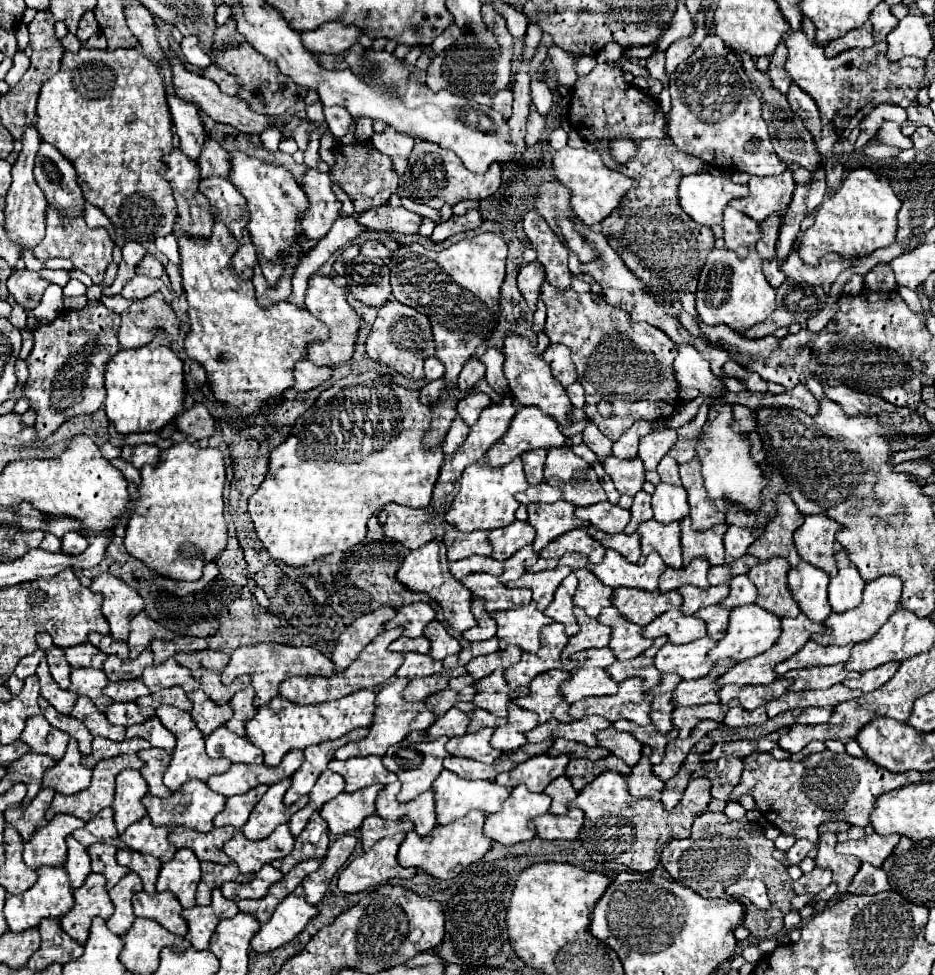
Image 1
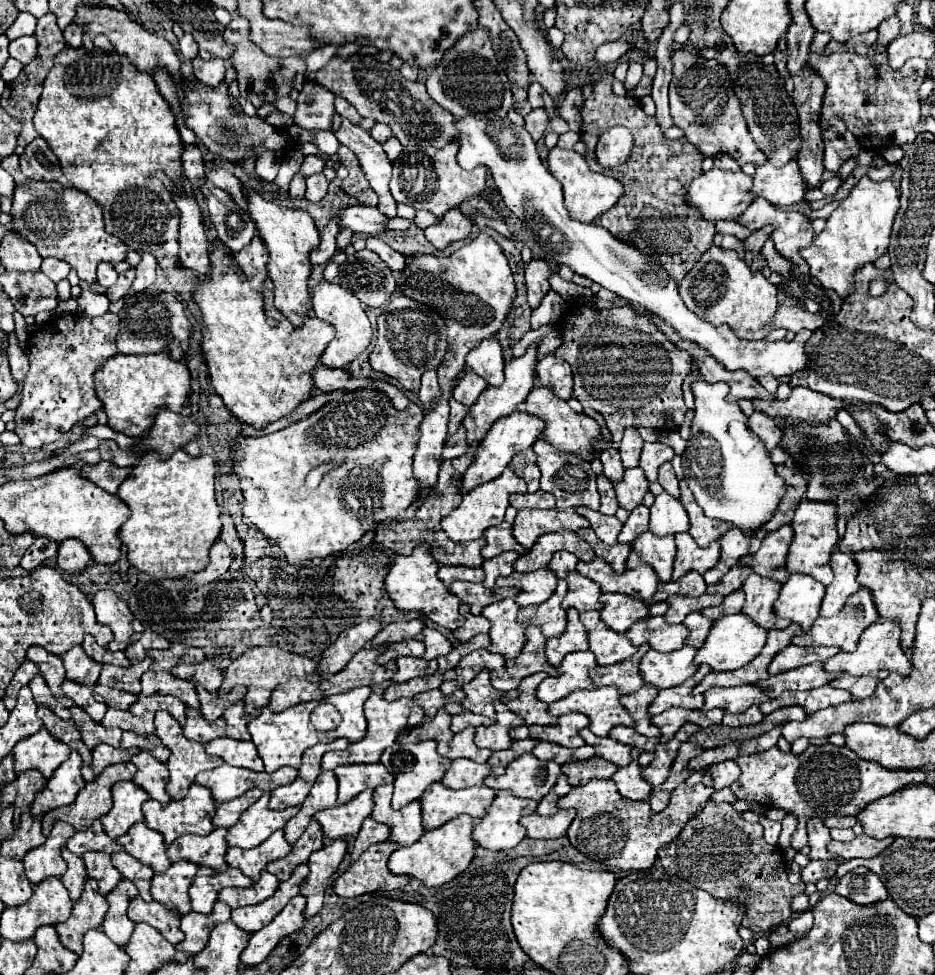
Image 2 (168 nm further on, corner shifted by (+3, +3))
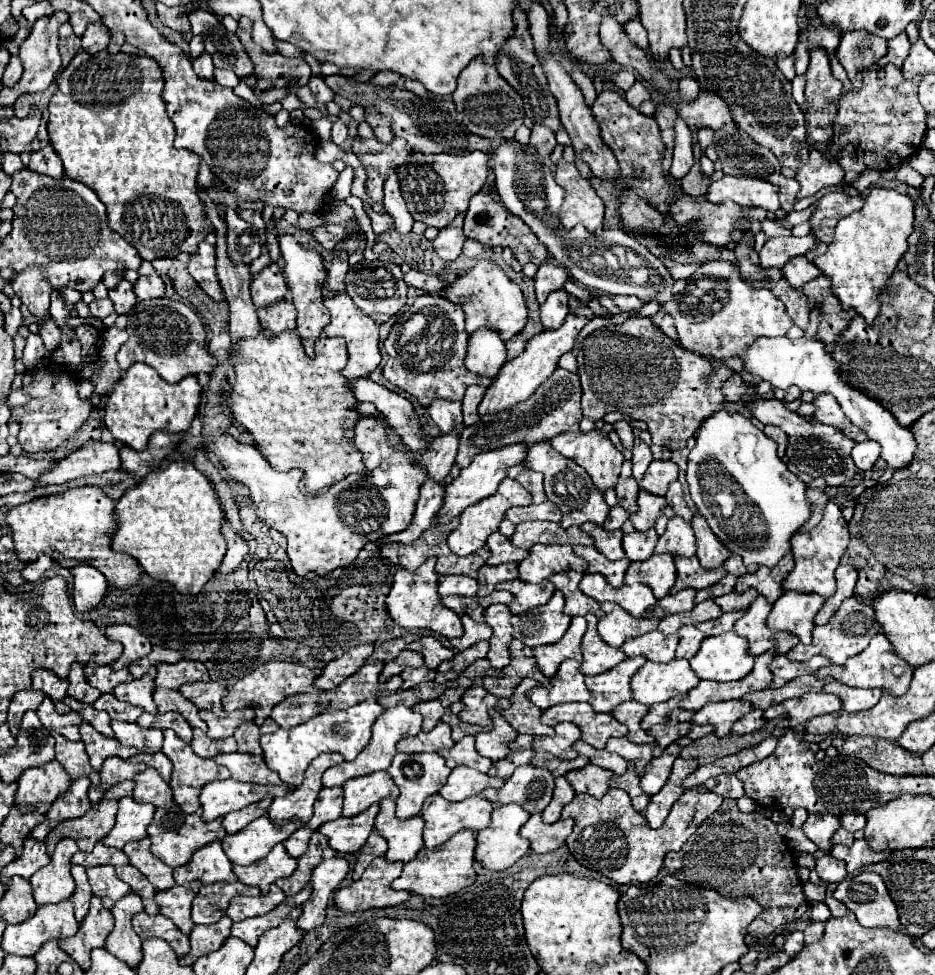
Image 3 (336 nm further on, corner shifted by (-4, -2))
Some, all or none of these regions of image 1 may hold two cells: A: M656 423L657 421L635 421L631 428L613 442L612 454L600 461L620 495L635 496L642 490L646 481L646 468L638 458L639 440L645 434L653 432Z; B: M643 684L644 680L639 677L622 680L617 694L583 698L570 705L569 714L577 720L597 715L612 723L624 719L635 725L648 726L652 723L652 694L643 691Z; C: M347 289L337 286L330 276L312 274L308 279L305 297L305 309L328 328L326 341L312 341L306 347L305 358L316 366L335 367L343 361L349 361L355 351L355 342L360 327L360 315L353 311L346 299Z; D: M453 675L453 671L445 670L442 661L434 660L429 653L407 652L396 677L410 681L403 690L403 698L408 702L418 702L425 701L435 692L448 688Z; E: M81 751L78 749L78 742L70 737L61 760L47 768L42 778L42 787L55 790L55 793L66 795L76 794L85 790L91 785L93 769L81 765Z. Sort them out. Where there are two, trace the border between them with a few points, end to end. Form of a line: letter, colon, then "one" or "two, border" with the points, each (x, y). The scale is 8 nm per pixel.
A: two, border (612, 452), (617, 457), (637, 457)
B: one
C: one
D: two, border (443, 669), (436, 673), (414, 677), (409, 680)
E: one

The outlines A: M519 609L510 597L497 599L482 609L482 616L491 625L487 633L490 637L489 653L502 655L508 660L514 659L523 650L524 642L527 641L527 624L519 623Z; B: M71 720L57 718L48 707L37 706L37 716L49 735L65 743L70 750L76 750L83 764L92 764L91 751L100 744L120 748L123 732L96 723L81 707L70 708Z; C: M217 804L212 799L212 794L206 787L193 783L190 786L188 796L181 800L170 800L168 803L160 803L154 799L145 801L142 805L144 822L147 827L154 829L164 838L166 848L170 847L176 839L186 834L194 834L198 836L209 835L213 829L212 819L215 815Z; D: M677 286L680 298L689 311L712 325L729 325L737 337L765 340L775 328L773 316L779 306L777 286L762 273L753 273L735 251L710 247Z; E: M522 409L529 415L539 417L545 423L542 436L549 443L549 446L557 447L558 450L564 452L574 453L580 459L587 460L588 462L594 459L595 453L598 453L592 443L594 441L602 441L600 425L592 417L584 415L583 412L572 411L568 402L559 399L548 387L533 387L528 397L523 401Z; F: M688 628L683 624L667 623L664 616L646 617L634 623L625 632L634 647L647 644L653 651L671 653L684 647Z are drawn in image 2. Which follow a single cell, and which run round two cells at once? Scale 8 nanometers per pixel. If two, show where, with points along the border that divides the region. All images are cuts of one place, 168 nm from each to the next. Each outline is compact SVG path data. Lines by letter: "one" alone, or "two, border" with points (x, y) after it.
A: one
B: two, border (71, 720), (77, 728), (81, 741), (90, 751)
C: one
D: one
E: one
F: one

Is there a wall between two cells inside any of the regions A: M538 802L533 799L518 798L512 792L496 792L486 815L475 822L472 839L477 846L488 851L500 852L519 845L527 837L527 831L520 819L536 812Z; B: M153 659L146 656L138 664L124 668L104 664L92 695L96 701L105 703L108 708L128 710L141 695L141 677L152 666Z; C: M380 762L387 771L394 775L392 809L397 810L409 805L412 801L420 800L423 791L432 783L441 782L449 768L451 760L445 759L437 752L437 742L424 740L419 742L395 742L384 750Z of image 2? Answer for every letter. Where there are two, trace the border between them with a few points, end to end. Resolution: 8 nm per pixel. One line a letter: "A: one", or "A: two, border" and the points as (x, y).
A: one
B: two, border (97, 684), (104, 684), (138, 696)
C: one

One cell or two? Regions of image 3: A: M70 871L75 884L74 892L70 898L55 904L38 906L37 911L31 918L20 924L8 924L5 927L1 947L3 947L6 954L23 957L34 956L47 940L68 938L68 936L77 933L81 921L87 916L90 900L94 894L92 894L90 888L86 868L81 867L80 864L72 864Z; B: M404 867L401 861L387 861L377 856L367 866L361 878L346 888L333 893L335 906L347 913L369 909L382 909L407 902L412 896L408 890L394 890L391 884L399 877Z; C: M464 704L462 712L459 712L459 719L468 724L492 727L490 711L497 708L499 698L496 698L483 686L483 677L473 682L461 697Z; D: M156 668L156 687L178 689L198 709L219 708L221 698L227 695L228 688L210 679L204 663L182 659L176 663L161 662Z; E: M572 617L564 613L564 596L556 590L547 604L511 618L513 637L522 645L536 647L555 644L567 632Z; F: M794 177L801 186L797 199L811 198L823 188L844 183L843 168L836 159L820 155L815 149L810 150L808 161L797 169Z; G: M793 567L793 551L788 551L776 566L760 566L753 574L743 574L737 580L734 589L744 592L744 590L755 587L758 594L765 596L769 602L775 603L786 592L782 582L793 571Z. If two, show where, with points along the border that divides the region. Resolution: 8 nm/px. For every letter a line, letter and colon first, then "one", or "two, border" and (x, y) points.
A: two, border (70, 898), (74, 918), (79, 923)
B: one
C: one
D: two, border (210, 679), (206, 681), (187, 681), (178, 689)
E: one
F: one
G: one

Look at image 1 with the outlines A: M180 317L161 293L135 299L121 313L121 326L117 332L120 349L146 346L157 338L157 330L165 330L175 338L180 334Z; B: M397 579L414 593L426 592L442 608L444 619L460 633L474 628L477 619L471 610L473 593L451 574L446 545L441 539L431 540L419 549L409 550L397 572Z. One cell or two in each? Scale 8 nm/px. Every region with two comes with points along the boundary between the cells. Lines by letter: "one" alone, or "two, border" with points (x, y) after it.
A: one
B: one

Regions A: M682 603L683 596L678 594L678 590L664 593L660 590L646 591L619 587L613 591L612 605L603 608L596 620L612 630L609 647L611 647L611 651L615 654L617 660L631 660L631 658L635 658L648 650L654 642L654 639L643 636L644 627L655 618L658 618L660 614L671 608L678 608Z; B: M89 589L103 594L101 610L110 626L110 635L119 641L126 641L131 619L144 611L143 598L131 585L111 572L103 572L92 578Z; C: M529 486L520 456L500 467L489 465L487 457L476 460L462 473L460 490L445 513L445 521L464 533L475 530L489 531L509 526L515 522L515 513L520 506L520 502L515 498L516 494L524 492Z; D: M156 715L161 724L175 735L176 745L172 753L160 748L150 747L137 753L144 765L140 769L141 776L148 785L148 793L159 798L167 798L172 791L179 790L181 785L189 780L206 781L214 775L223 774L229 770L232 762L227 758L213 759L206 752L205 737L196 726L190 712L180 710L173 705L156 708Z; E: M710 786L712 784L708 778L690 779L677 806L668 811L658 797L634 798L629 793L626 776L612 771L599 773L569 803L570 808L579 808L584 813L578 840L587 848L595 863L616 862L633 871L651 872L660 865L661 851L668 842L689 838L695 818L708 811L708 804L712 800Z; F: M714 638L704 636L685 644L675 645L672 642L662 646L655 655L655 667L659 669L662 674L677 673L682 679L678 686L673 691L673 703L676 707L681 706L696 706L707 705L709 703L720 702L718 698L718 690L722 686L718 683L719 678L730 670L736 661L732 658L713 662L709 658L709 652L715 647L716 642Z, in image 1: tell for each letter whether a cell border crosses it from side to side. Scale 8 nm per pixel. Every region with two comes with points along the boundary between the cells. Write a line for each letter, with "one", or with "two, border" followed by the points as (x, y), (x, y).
A: two, border (611, 605), (628, 620), (643, 627)
B: one
C: one
D: two, border (172, 753), (162, 780), (172, 790)
E: one
F: two, border (716, 663), (708, 673), (701, 677), (690, 680), (682, 679)

